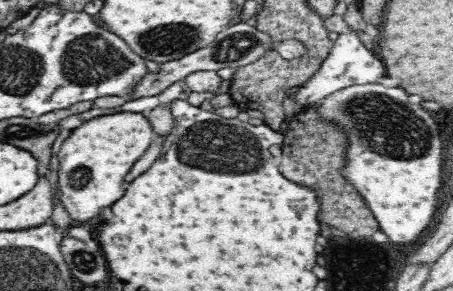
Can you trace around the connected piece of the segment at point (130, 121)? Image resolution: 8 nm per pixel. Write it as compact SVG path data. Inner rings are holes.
M134 111L99 115L72 129L58 152L60 202L68 214L81 224L97 217L101 209L111 207L119 197L123 197L125 187L117 185L125 181L129 169L143 151L149 149L153 139L155 134L149 118Z

